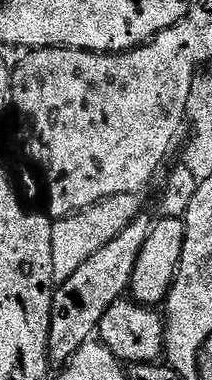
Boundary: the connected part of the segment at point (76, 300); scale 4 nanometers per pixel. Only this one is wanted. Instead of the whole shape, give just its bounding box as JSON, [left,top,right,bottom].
[48,213,153,364]

